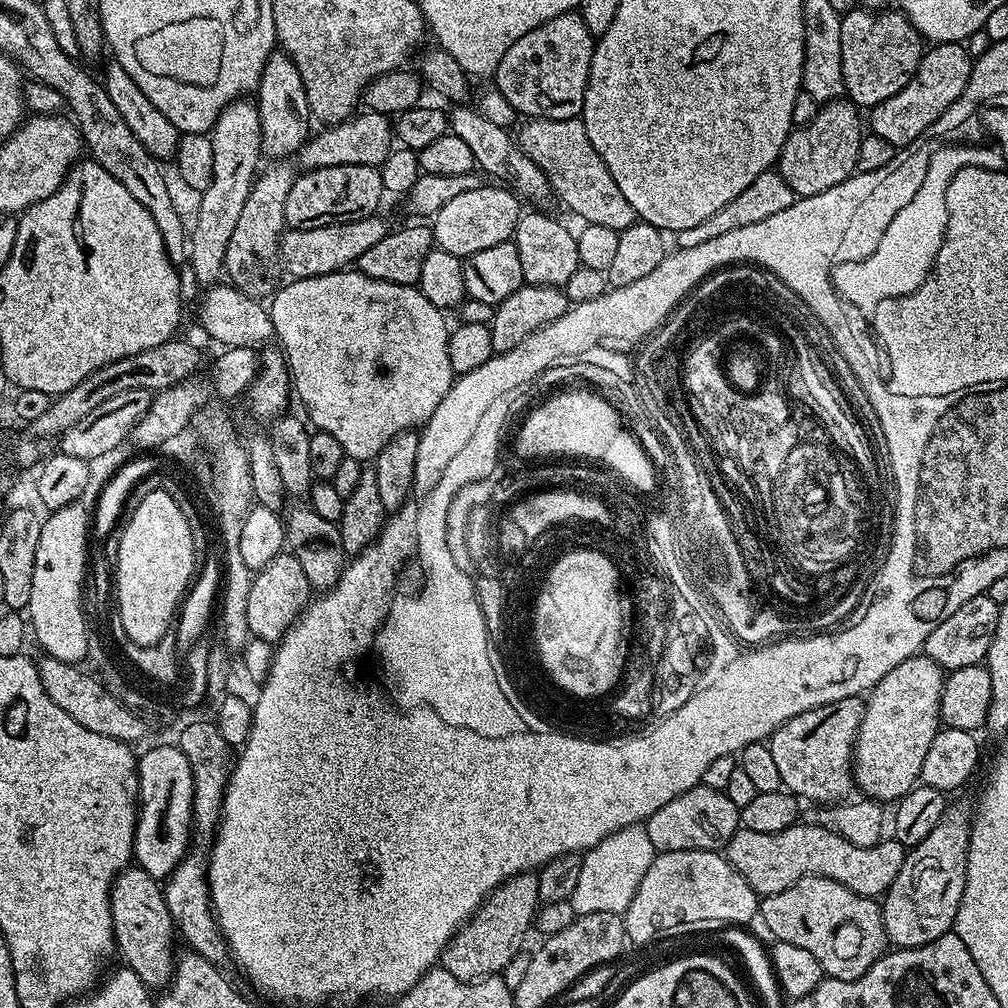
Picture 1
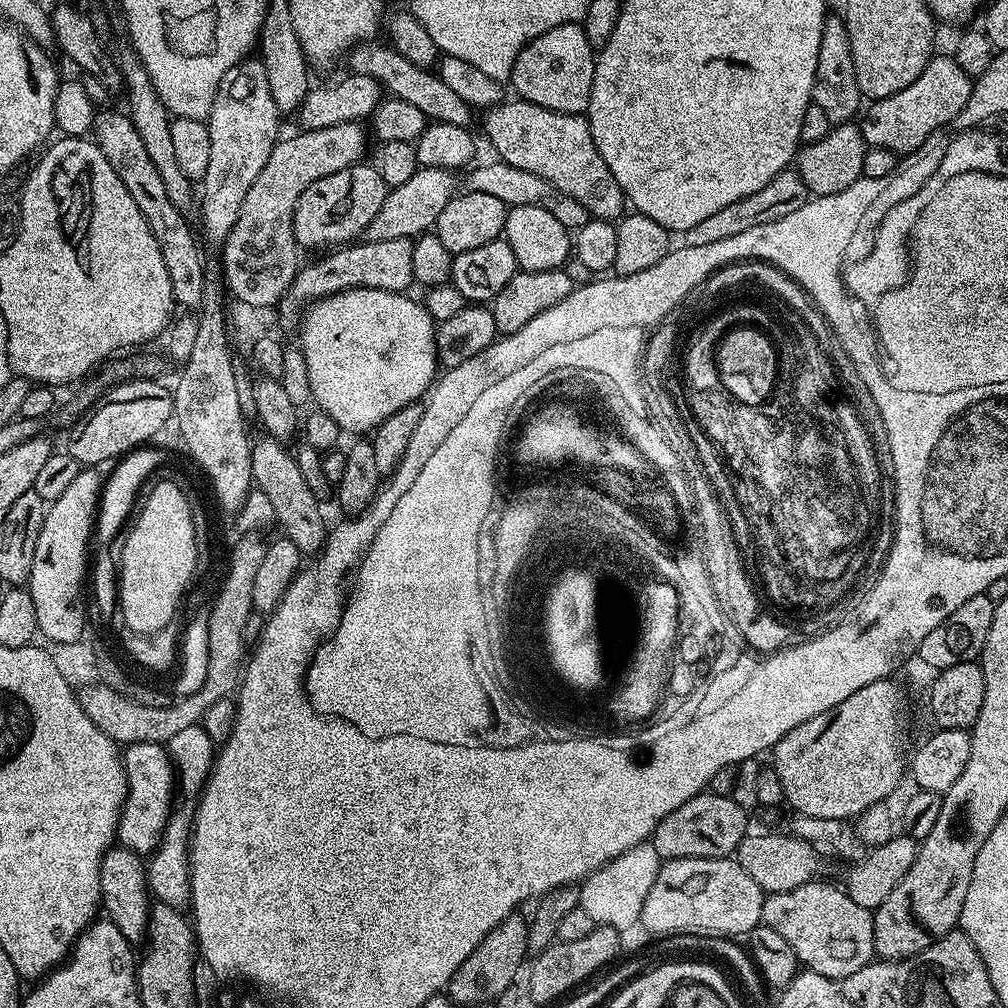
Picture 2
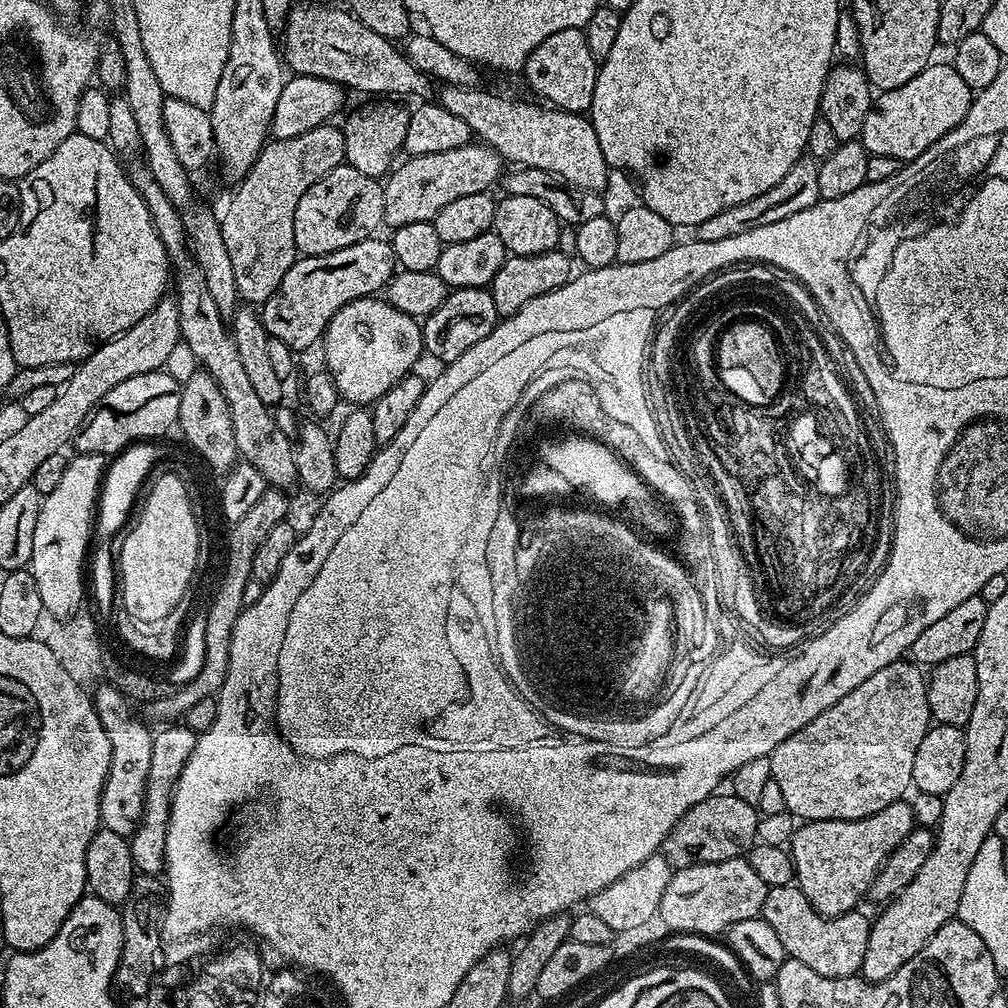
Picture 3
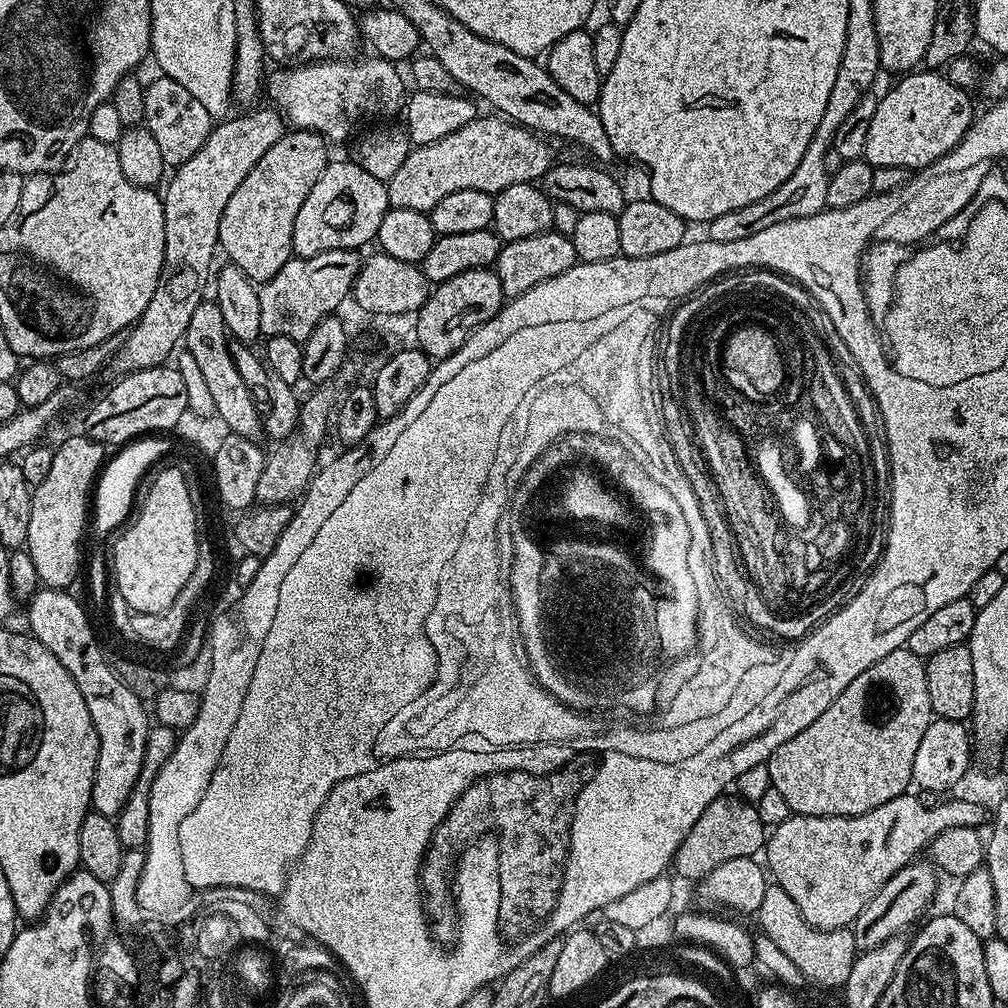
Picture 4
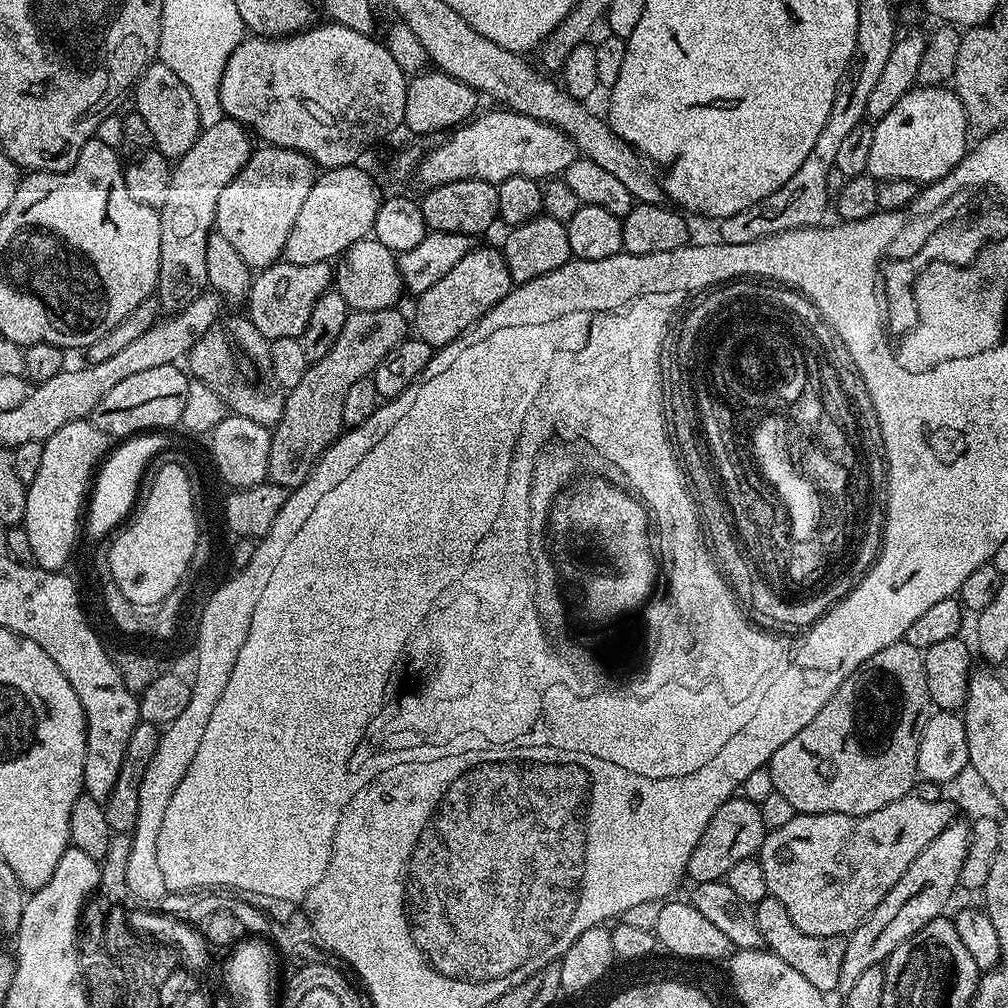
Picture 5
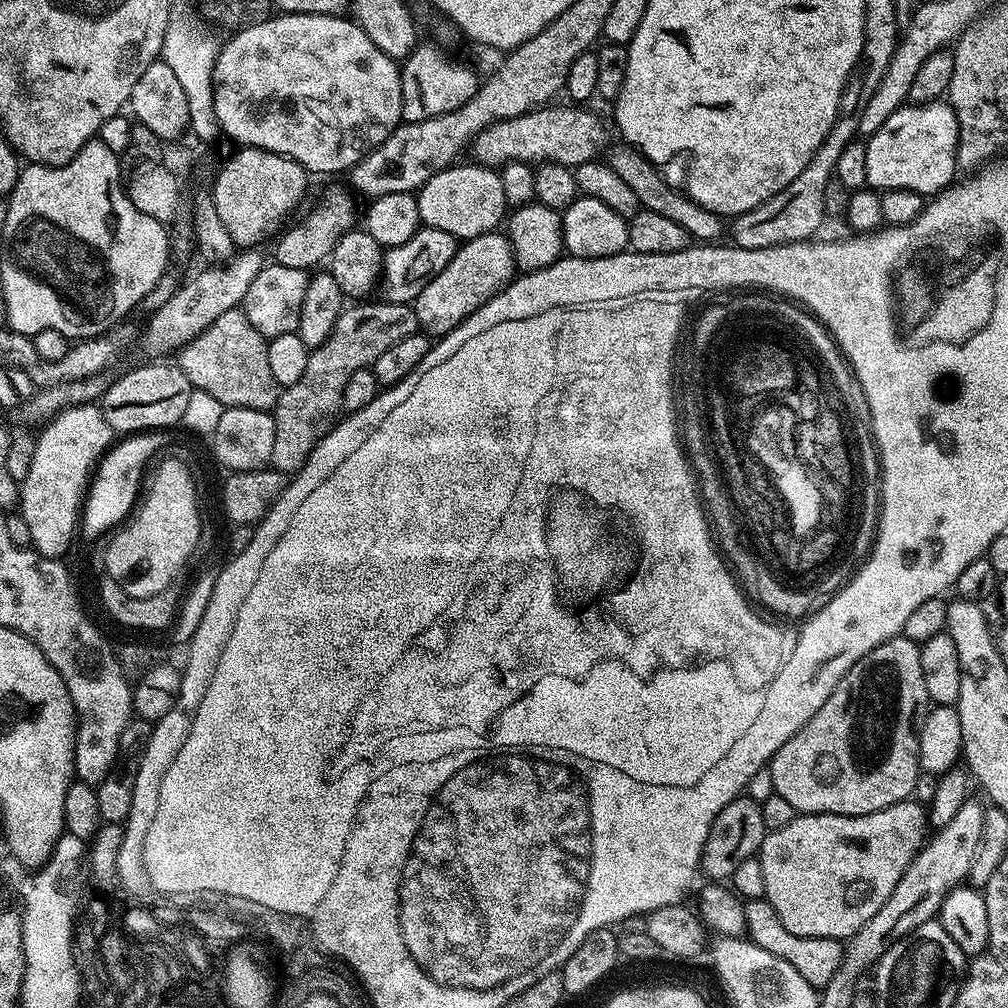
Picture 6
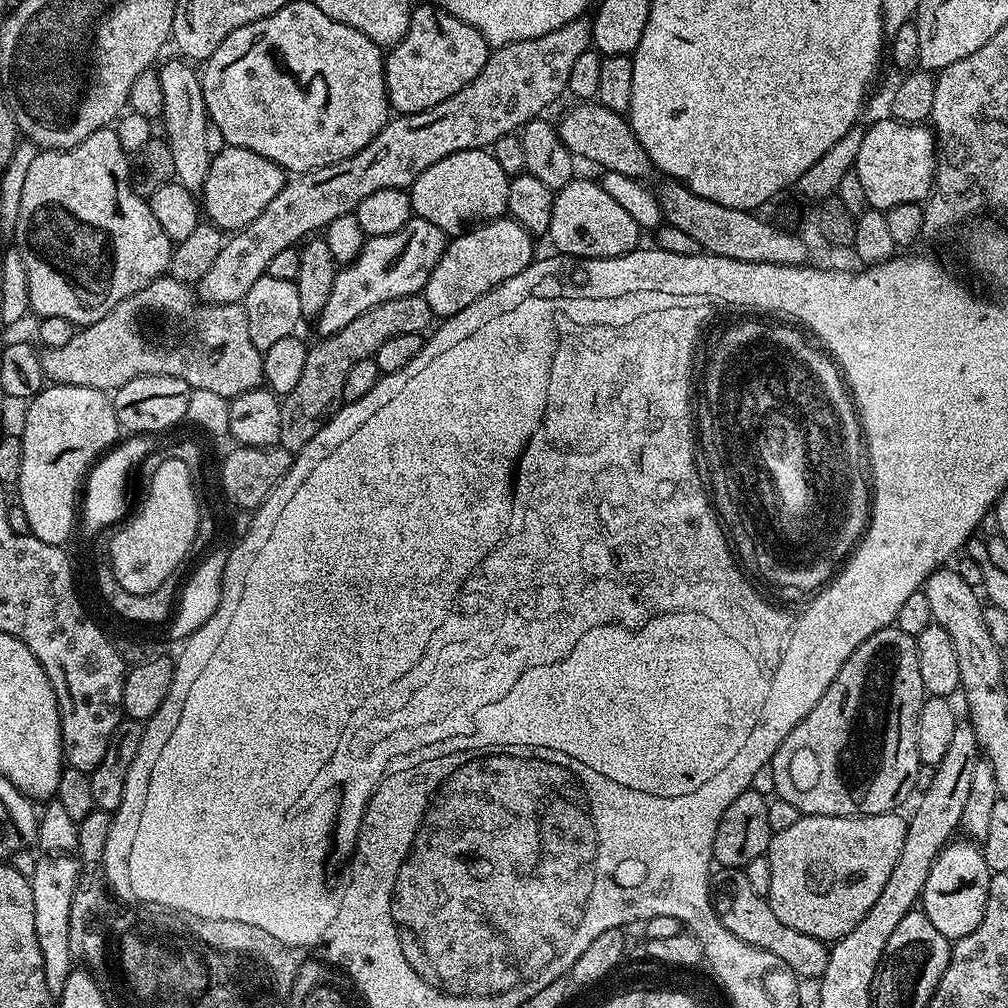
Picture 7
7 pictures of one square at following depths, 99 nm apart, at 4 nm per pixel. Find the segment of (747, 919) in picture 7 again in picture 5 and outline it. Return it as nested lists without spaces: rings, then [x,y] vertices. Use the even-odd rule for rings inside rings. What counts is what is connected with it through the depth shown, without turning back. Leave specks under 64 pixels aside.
[[[763,896],[754,907],[764,948],[798,970],[818,991],[825,994],[831,994],[832,991],[835,993],[842,978],[842,954],[846,954],[845,937],[802,934],[802,930],[798,930],[798,926],[790,922],[786,906],[782,906],[782,902],[778,902],[778,898],[773,896]]]

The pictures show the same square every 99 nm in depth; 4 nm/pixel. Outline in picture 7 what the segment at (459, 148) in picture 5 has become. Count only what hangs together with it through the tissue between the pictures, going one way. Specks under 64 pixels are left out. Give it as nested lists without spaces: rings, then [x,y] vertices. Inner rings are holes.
[[[580,102],[558,121],[558,131],[561,141],[567,146],[574,157],[581,161],[593,160],[601,164],[604,172],[626,174],[630,178],[643,181],[644,176],[654,172],[652,160],[642,150],[638,138],[632,132],[632,127],[621,113],[604,108],[599,102]]]

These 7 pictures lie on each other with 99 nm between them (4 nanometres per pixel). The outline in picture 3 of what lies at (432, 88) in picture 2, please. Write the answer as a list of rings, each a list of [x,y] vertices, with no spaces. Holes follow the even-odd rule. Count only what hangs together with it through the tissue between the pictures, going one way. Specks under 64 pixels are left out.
[[[293,3],[282,27],[282,59],[295,75],[326,78],[348,90],[373,92],[376,98],[431,97],[434,84],[425,72],[419,72],[393,41],[374,34],[351,11],[341,8]]]

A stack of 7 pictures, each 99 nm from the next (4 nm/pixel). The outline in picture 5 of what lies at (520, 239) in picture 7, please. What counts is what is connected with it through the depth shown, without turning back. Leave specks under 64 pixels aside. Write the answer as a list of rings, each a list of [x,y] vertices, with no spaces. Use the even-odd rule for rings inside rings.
[[[473,247],[472,252],[462,258],[462,262],[450,269],[446,278],[438,278],[438,282],[434,282],[430,290],[419,293],[416,320],[414,316],[415,335],[433,350],[442,349],[450,342],[460,339],[463,332],[473,328],[489,310],[502,302],[502,298],[509,296],[513,288],[503,251],[499,247]]]

